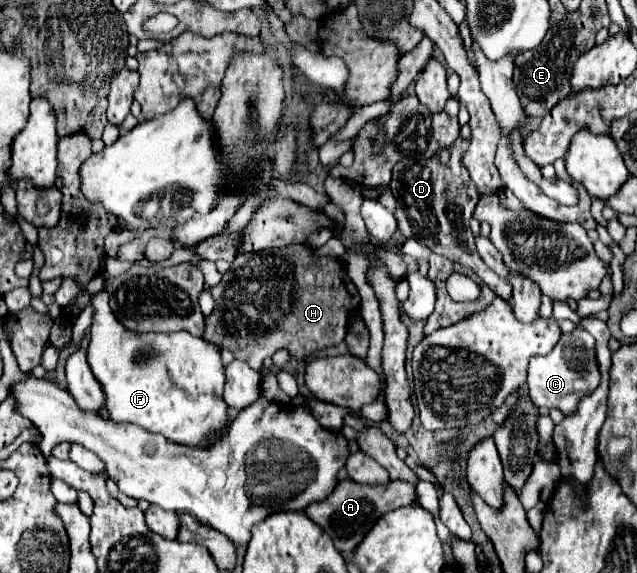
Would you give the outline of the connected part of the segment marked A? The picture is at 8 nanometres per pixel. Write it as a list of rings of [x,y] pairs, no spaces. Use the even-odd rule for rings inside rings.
[[[344,479],[336,483],[332,493],[324,501],[316,501],[308,505],[304,513],[332,537],[338,551],[352,553],[384,513],[412,503],[418,503],[418,491],[416,487],[412,487],[412,483],[394,479],[384,485],[368,485],[368,483],[356,483],[352,479]]]

